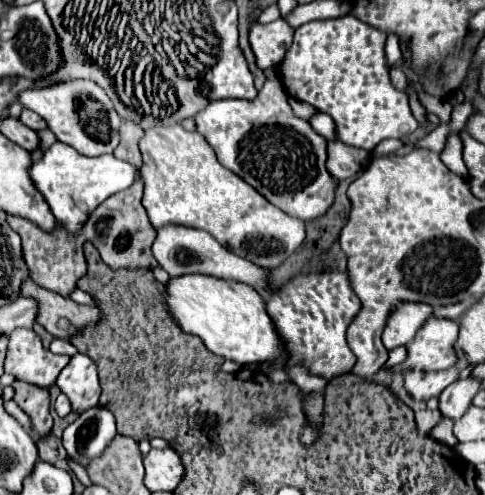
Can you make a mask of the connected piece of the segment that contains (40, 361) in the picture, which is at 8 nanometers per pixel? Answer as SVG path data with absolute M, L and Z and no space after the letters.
M16 328L10 334L4 370L14 374L18 380L48 388L56 382L58 372L68 360L68 356L56 356L50 350L44 350L40 336L34 330Z

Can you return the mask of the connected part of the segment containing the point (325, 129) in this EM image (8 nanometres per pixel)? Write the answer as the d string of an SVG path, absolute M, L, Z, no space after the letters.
M322 112L314 114L314 116L310 118L310 126L312 126L320 136L324 136L326 140L338 140L338 136L334 136L334 120L332 120L328 114L322 114Z

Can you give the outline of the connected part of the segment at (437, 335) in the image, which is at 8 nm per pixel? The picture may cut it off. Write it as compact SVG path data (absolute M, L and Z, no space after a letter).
M432 314L408 344L408 358L398 366L398 370L444 370L458 366L462 360L458 360L458 352L454 352L454 340L456 322Z

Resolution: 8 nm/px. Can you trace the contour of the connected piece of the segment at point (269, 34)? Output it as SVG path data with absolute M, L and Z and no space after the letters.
M282 18L270 24L252 24L250 28L250 46L256 54L258 68L278 66L284 60L288 46L292 44L294 30Z

